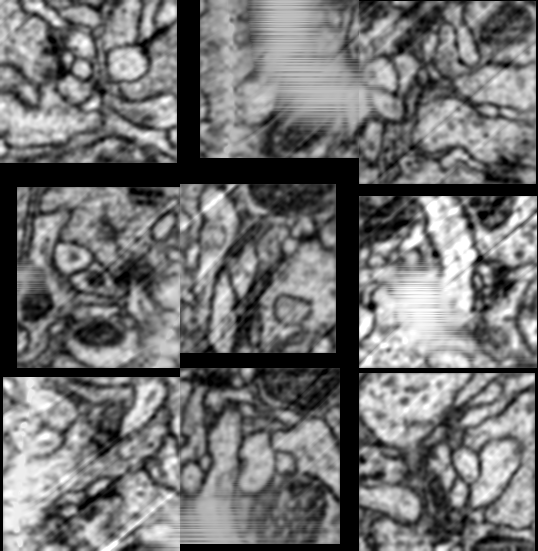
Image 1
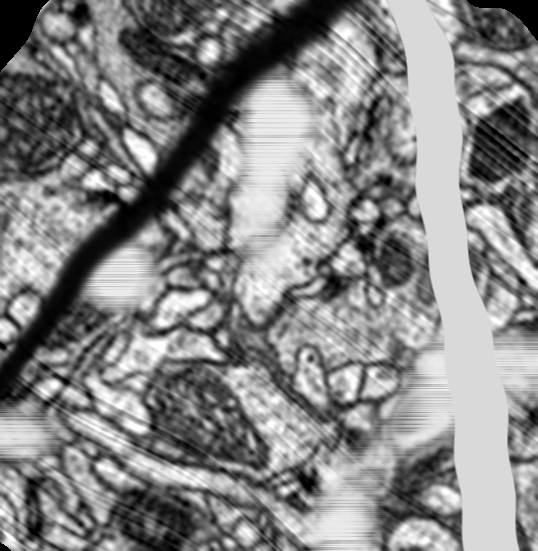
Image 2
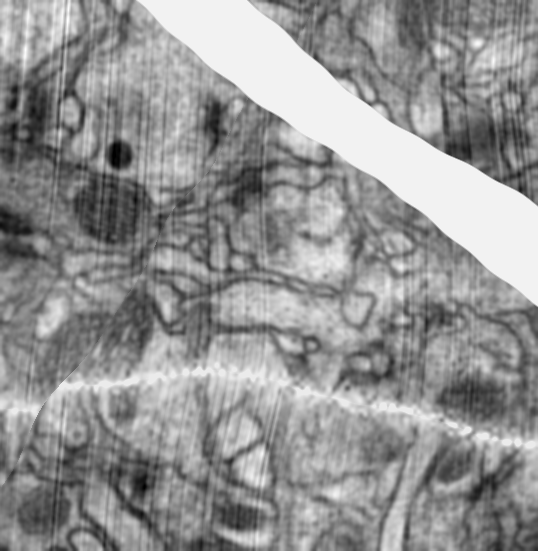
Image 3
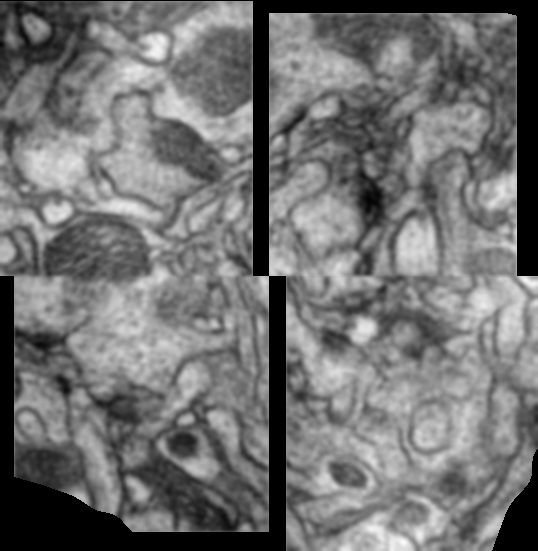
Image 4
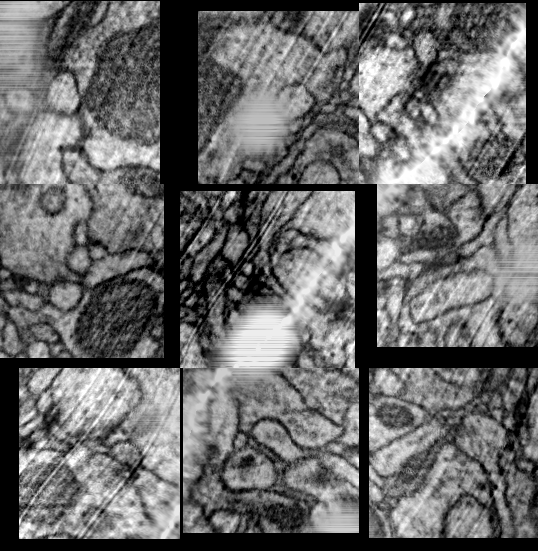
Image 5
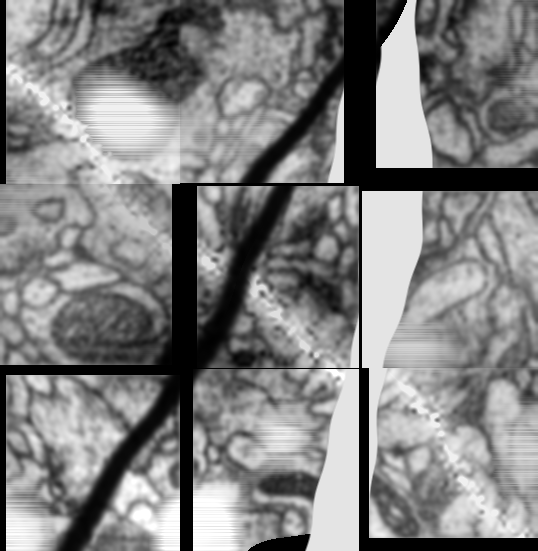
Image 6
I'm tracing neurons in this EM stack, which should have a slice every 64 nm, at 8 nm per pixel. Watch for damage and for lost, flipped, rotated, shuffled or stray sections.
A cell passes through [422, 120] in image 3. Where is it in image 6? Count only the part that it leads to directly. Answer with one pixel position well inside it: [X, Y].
[447, 135]

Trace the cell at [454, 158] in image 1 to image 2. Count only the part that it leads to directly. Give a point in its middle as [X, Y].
[315, 287]

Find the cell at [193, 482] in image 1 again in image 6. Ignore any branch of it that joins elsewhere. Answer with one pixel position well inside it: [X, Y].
[37, 379]

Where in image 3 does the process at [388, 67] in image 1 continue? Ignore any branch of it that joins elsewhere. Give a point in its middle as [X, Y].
[167, 259]

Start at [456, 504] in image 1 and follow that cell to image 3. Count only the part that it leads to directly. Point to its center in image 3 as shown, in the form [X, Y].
[56, 138]

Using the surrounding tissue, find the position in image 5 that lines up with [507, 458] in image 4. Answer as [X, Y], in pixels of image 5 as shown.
[536, 335]

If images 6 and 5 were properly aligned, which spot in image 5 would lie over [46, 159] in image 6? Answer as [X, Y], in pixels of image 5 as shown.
[33, 138]

